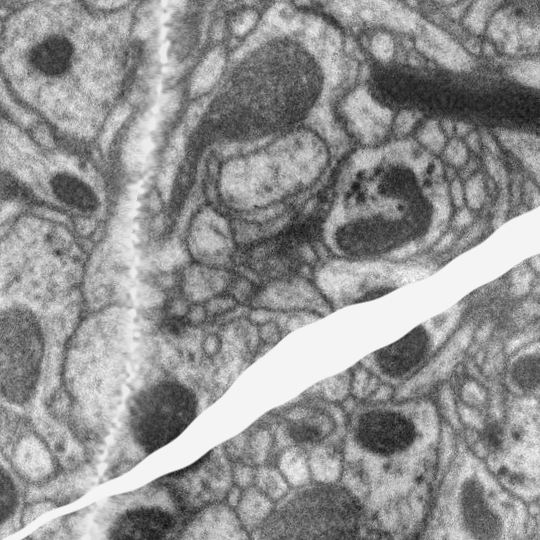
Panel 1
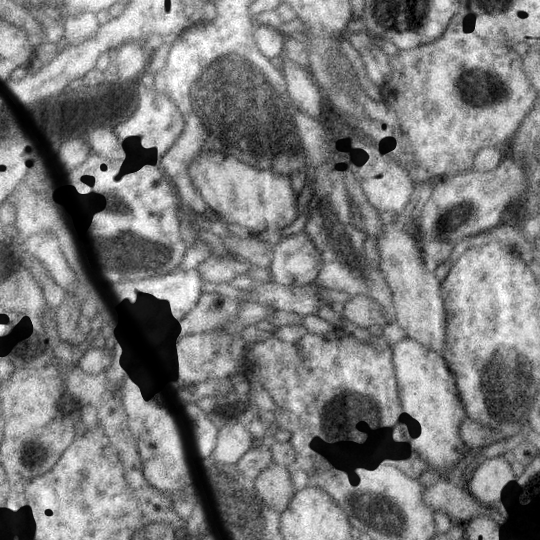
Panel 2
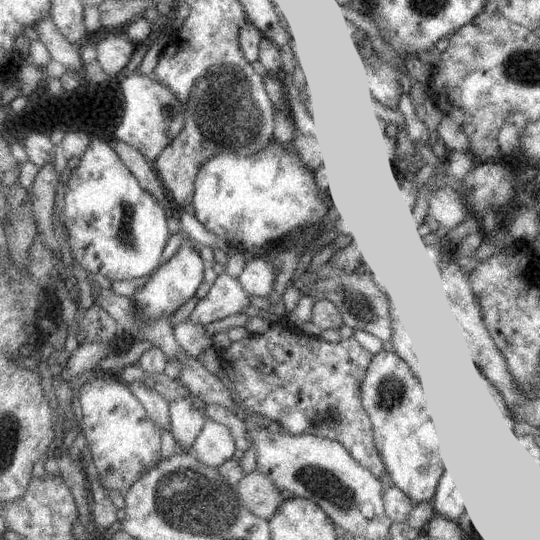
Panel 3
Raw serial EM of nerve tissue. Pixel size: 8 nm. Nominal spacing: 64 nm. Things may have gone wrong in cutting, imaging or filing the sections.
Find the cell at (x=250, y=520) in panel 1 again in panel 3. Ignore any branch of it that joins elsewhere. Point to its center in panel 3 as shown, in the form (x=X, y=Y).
(x=259, y=495)

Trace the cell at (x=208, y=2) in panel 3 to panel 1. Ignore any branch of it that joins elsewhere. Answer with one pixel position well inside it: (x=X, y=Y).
(x=289, y=74)

